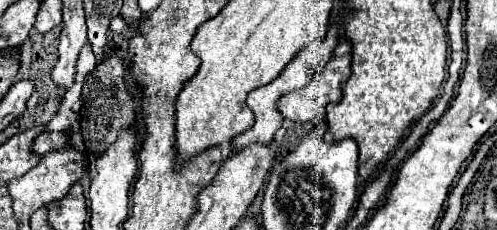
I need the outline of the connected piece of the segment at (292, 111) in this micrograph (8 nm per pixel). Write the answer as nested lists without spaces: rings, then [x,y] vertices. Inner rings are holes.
[[[350,56],[332,58],[310,82],[296,92],[284,94],[278,100],[278,110],[292,122],[324,120],[326,106],[342,98],[342,84],[350,78]]]

